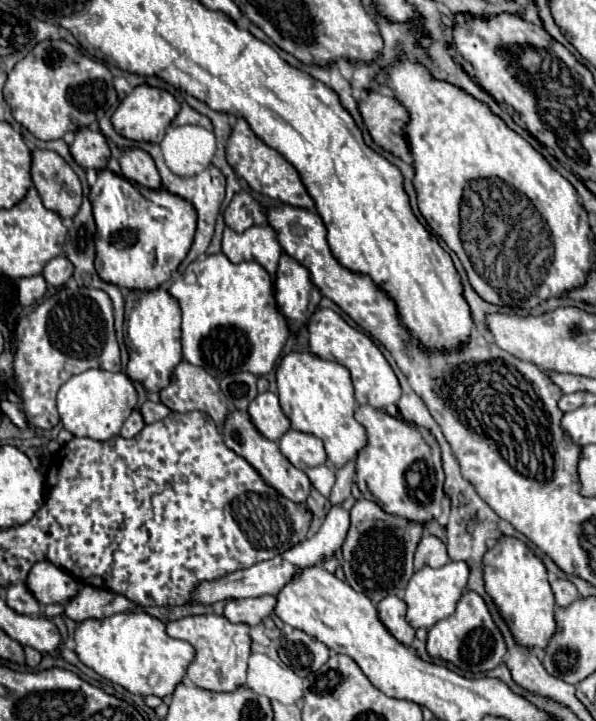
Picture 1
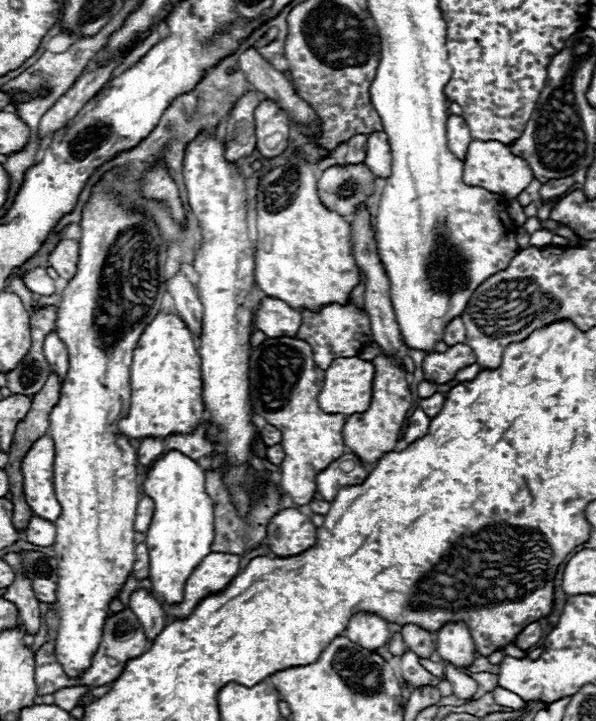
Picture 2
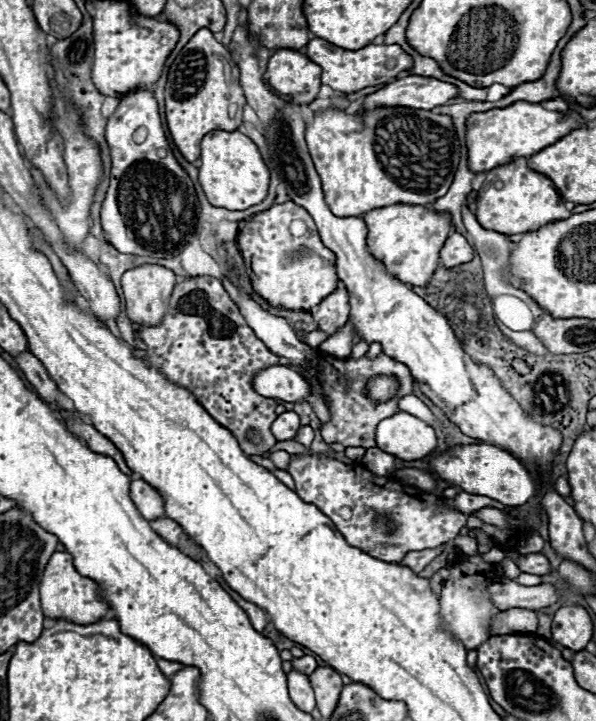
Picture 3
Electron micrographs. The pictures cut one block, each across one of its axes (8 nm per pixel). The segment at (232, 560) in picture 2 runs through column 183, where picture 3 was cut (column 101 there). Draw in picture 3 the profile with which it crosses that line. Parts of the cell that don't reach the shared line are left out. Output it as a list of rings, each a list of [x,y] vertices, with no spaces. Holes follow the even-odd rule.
[[[54,552],[48,560],[44,574],[40,578],[40,600],[42,612],[50,620],[68,620],[74,624],[92,624],[98,622],[110,608],[98,596],[98,586],[94,580],[84,578],[76,572],[72,556],[66,552]]]

